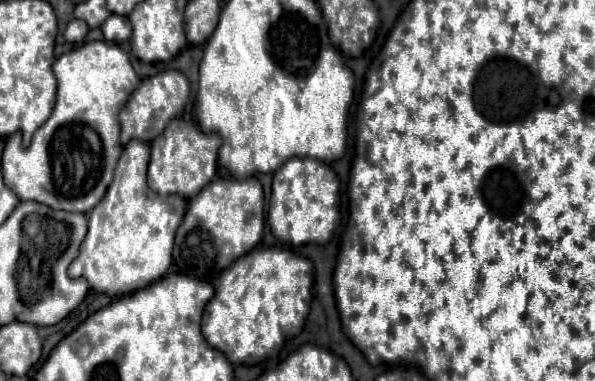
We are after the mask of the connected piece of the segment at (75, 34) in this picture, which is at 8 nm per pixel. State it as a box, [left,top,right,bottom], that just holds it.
[64,20,88,44]

